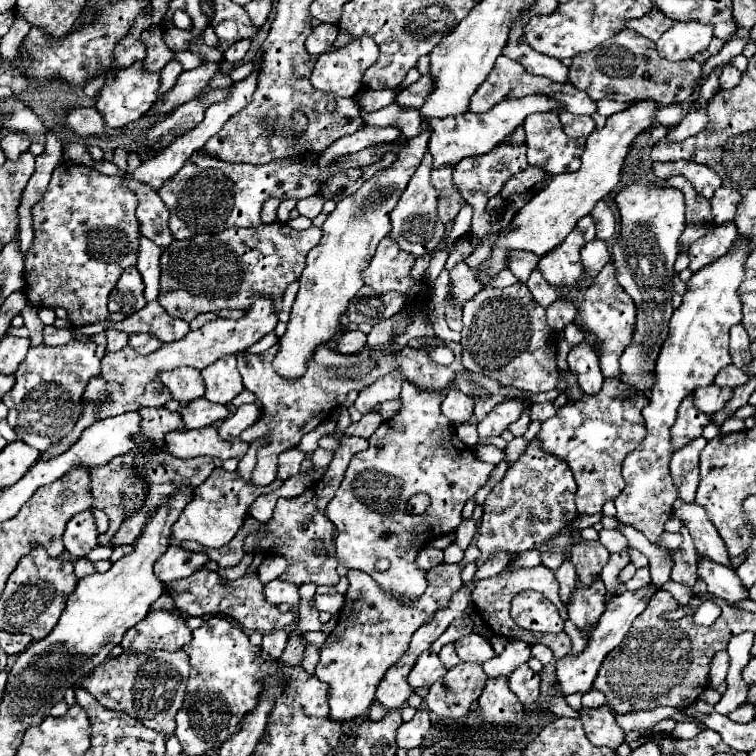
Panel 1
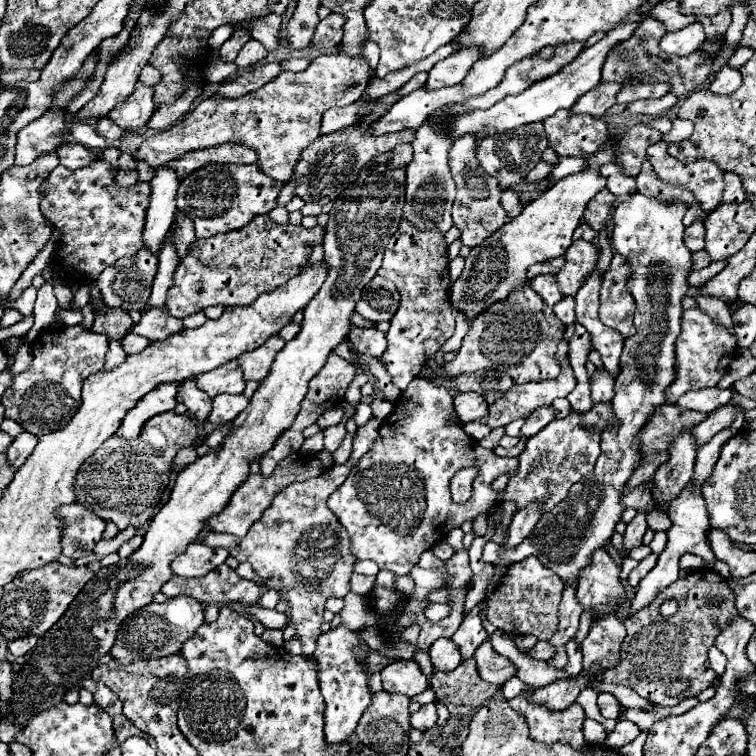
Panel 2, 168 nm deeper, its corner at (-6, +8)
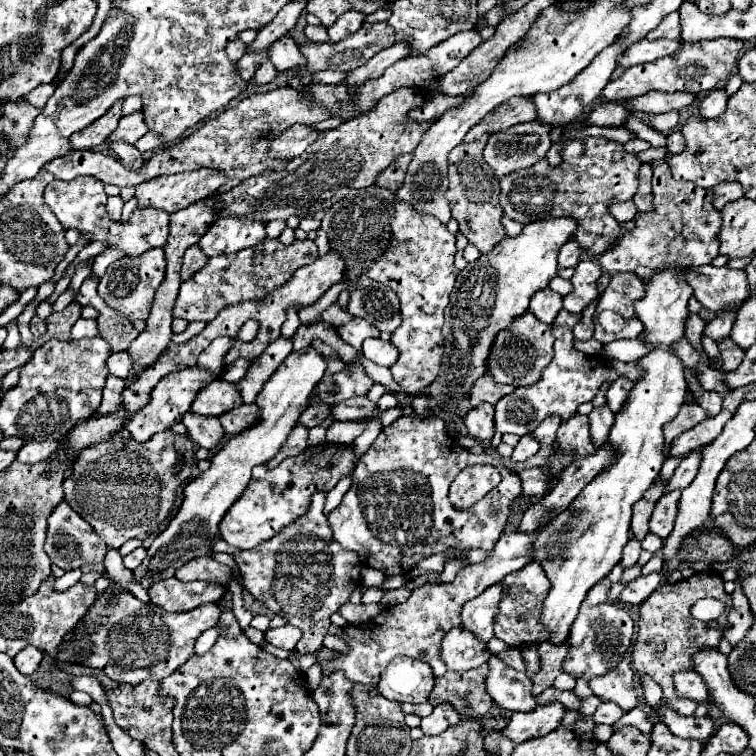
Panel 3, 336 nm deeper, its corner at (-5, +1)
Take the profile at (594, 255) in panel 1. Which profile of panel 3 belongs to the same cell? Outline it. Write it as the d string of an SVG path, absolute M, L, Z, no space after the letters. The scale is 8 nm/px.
M619 378L609 386L609 390L607 390L607 406L611 408L613 414L619 414L623 410L623 404L627 402L631 386L633 386L633 382L627 380L627 378Z

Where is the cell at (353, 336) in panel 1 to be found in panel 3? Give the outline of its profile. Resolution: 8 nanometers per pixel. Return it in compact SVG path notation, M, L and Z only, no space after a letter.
M369 338L363 342L363 356L369 358L375 364L381 366L393 366L399 358L399 352L395 350L395 346L387 340L381 338Z

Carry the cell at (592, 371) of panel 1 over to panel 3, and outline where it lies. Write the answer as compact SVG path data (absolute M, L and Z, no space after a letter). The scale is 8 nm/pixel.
M607 406L595 408L589 414L589 426L591 426L591 442L595 448L603 446L607 442L607 434L611 432L611 426L615 422L615 416Z

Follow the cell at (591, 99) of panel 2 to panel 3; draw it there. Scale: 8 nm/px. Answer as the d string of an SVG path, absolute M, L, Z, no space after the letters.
M715 38L715 40L703 40L703 42L683 42L681 48L667 58L659 58L649 64L639 64L633 66L631 70L625 70L617 80L611 80L601 98L605 102L617 102L617 100L629 100L643 96L651 90L661 90L661 92L709 92L717 88L719 82L727 80L737 64L737 58L743 50L743 40L735 38Z

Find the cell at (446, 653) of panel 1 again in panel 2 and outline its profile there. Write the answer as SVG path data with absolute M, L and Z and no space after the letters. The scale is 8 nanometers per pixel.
M476 605L462 621L462 625L458 627L458 631L452 635L452 641L456 643L456 647L460 649L460 655L462 659L468 659L474 655L476 647L486 641L486 631L482 627L482 621L480 621L480 605Z

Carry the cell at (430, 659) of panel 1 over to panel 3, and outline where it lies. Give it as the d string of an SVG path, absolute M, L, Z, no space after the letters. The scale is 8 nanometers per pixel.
M463 626L453 628L441 642L441 658L449 670L465 672L485 664L493 654L487 650L485 642L479 642L473 632Z

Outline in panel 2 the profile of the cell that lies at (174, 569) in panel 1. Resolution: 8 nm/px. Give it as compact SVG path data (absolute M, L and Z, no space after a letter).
M190 543L172 563L174 575L180 577L202 577L224 563L228 551L224 547L208 547L204 543Z

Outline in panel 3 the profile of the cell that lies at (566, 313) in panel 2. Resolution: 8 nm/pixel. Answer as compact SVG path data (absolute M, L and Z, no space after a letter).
M561 310L559 314L557 314L557 318L555 318L555 326L575 326L579 322L579 316L575 316L575 314L571 314L571 312L567 312L567 310Z

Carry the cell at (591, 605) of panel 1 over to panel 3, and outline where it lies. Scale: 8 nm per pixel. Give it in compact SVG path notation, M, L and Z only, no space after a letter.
M623 658L623 662L619 662L611 674L607 674L607 678L595 678L595 682L589 682L589 688L605 702L615 702L623 712L629 712L639 704L635 674L627 658Z

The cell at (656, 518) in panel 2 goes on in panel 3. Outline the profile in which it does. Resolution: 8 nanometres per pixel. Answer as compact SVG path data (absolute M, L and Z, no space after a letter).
M647 534L647 536L641 540L641 548L647 550L647 552L651 552L651 554L659 552L661 546L663 546L663 540L661 540L659 536L655 536L655 534Z

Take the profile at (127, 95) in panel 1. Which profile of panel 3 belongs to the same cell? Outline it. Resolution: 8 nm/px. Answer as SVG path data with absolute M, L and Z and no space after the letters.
M135 112L129 116L123 116L119 120L117 130L111 134L111 138L107 138L109 142L127 142L127 144L135 144L143 134L147 132L147 126L143 122L143 114Z

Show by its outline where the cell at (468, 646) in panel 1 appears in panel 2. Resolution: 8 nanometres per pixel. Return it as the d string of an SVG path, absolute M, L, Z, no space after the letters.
M486 639L474 651L474 659L476 659L476 665L478 665L480 677L484 681L492 683L492 685L502 685L506 679L516 675L516 667L510 663L508 657L500 655L498 651L494 651L490 639Z

